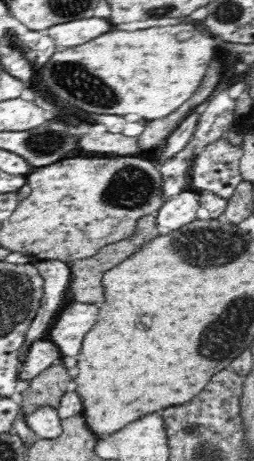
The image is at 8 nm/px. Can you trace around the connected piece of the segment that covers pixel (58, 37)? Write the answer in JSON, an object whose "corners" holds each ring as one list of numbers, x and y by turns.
{"corners":[[93,16,53,25,46,30,46,33,55,40,55,45,64,45,69,48,87,43,113,29,115,27,108,19]]}

